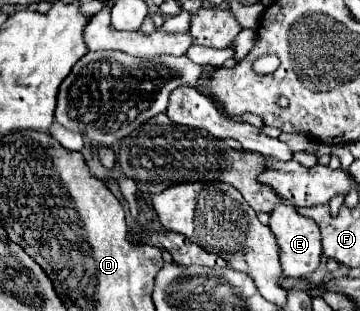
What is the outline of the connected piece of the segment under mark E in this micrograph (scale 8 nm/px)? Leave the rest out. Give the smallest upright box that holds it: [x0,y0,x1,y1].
[269,204,321,278]

